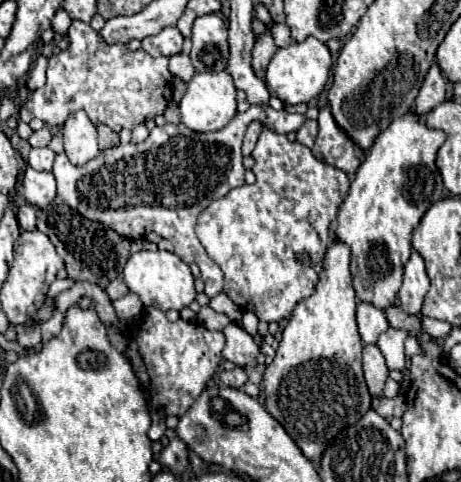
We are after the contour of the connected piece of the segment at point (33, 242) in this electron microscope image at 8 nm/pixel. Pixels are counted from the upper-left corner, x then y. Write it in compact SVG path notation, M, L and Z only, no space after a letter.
M25 231L19 235L15 243L15 257L9 267L9 277L1 289L1 311L9 319L9 323L27 323L35 318L38 309L45 301L45 293L49 285L55 281L57 271L63 267L63 259L57 255L49 237L41 231Z

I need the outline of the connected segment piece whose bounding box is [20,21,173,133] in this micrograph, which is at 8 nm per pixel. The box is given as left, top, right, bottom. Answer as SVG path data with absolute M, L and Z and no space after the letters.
M73 21L67 35L71 41L69 49L49 59L47 83L33 91L31 101L20 110L23 123L37 117L47 125L63 125L59 121L65 121L69 113L83 109L95 125L105 123L119 133L123 127L133 129L145 119L163 115L171 101L173 83L173 75L167 69L167 57L151 57L143 49L131 51L121 43L109 45L83 21Z

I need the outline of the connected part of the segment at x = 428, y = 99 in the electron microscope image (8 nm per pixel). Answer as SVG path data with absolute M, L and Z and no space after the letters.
M433 63L429 73L425 75L425 81L423 81L421 89L419 89L417 103L415 103L415 113L423 117L433 107L437 107L443 99L445 99L445 79L441 75L439 65Z

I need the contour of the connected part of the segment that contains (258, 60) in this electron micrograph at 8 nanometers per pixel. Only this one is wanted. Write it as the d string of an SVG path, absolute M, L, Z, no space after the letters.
M267 27L265 33L261 33L261 35L257 37L257 41L255 41L255 47L253 47L253 63L251 63L253 69L255 69L257 73L265 71L267 65L269 65L269 61L271 61L271 57L275 55L277 49L279 49L279 47L277 47L275 41L273 41L271 29Z

